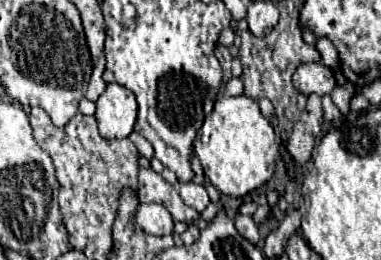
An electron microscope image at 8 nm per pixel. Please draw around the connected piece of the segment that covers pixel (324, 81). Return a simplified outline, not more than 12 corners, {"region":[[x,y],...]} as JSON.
{"region":[[318,62],[300,64],[294,86],[302,94],[326,96],[334,74]]}

